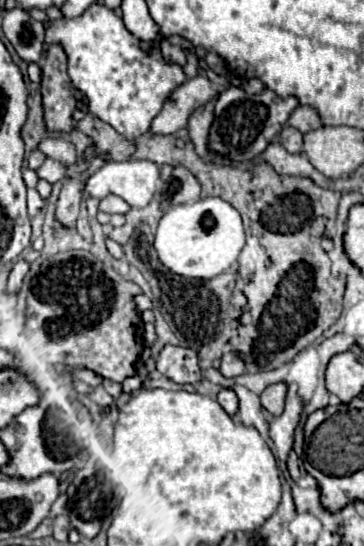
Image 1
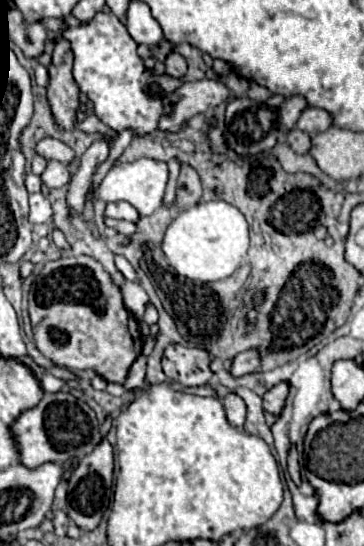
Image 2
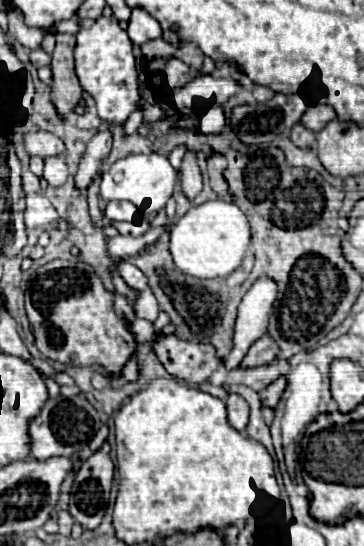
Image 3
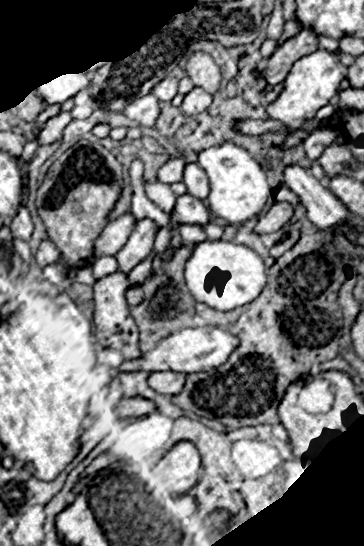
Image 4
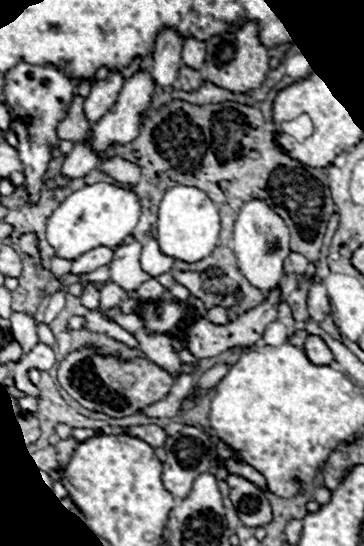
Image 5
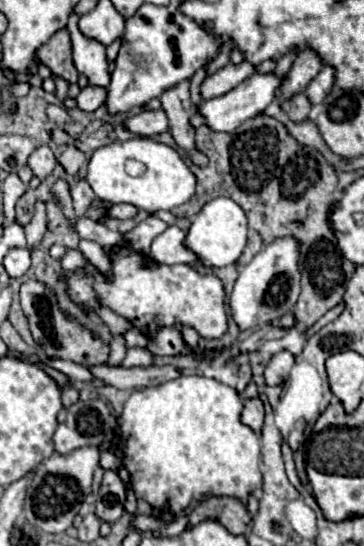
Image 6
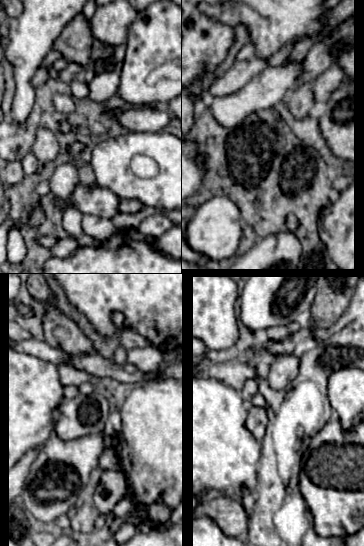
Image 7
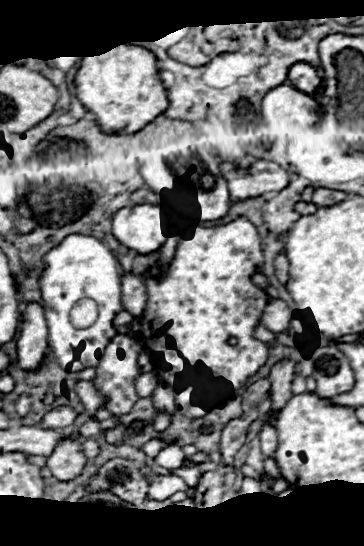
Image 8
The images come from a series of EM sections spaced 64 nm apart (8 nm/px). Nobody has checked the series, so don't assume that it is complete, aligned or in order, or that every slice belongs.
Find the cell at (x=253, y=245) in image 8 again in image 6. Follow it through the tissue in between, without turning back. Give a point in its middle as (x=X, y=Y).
(x=152, y=297)

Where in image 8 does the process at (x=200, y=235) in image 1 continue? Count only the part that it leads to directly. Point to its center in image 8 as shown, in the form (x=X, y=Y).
(x=143, y=228)

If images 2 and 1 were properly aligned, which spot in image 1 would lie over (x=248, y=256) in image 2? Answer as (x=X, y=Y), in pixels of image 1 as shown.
(x=244, y=251)

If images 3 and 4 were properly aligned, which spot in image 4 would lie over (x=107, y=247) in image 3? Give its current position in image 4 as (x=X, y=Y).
(x=158, y=192)

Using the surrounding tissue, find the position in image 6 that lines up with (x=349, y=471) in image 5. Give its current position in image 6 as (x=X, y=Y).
(x=210, y=531)

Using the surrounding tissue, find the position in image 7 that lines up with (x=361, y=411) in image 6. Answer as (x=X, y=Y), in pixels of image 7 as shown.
(x=363, y=426)

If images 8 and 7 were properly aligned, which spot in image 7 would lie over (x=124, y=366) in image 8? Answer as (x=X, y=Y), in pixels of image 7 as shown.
(x=91, y=205)

